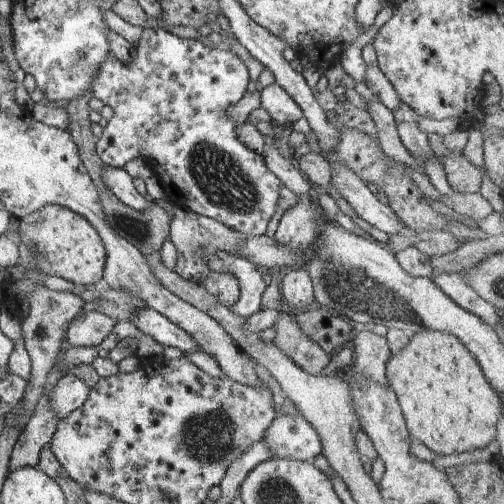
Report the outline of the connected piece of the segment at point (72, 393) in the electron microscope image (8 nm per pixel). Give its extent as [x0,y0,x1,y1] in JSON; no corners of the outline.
[49,373,89,420]

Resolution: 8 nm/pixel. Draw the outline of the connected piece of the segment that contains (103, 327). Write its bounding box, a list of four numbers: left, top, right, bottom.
[66,309,115,347]

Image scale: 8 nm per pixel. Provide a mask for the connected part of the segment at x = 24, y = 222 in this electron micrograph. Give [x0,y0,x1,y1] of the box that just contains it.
[19,205,106,286]

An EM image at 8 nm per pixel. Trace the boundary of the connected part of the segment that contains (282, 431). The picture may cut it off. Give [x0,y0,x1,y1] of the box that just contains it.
[265,415,322,461]

